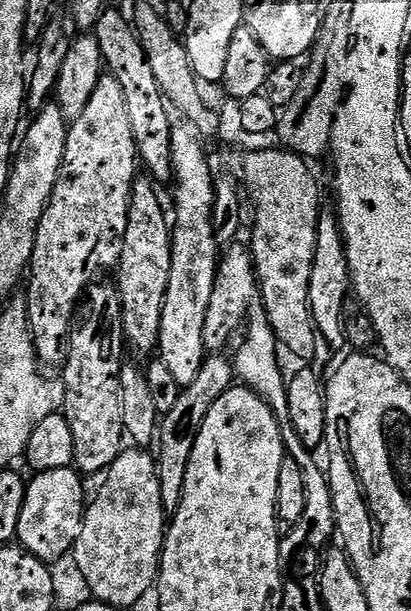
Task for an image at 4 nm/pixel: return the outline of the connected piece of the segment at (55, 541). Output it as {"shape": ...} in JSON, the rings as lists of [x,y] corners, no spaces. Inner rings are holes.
{"shape":[[[72,468],[41,470],[35,477],[36,479],[32,478],[27,483],[16,538],[19,545],[28,553],[44,562],[55,564],[67,550],[69,553],[75,547],[82,532],[86,509],[85,479]]]}

